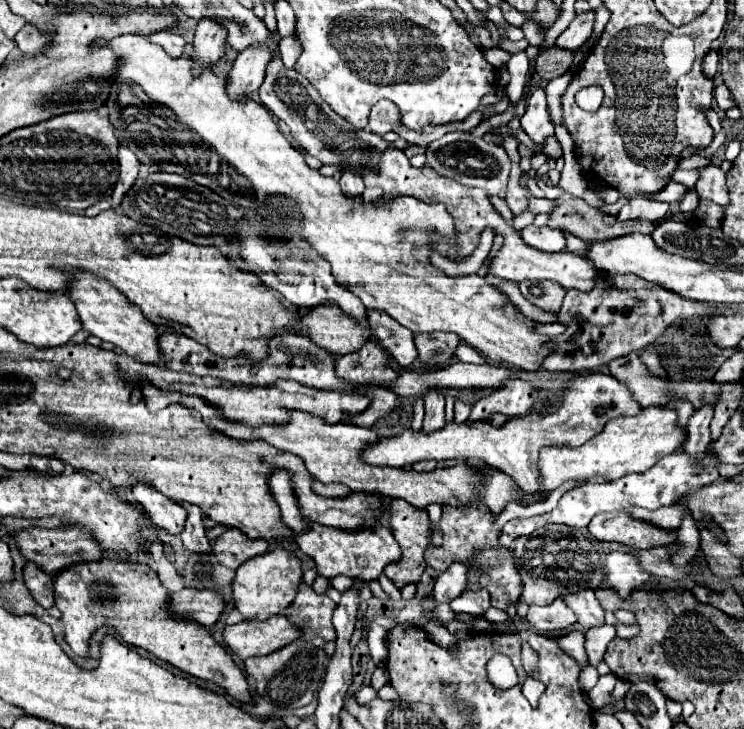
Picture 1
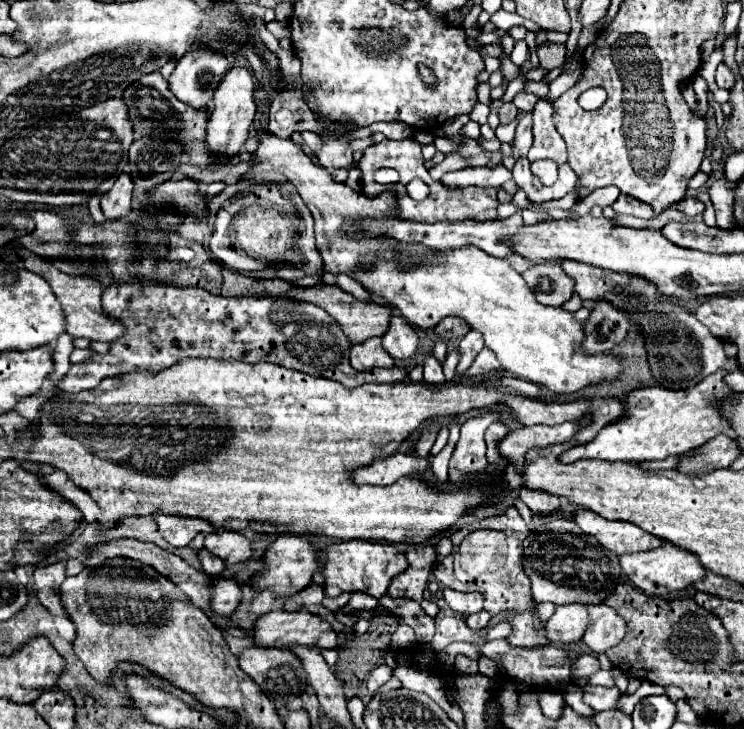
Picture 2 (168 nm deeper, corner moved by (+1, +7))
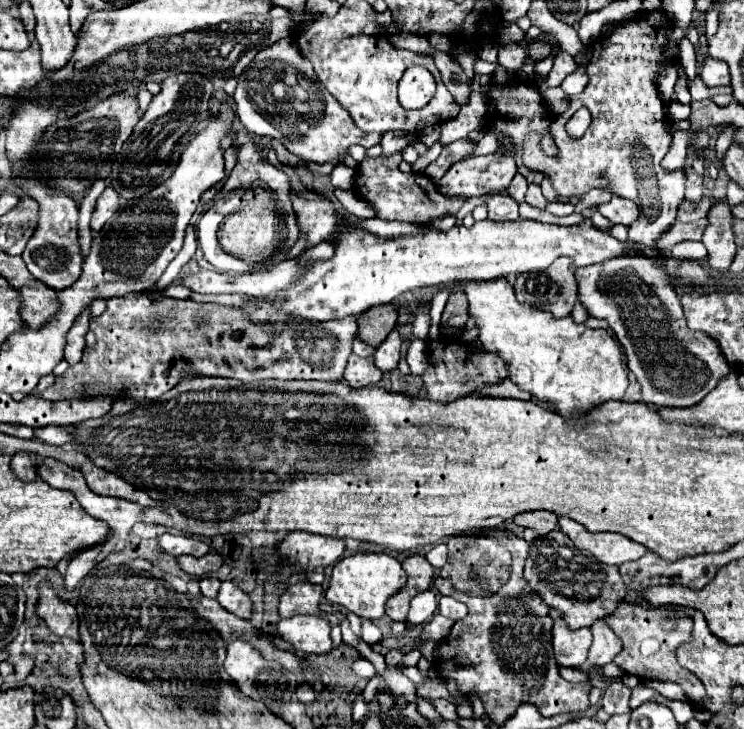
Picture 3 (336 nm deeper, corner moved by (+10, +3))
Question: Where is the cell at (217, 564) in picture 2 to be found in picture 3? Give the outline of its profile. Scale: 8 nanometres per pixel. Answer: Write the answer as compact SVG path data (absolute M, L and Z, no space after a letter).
M206 576L200 580L200 592L204 596L210 596L214 598L218 594L218 588L220 588L220 580L218 578L212 578L212 576Z

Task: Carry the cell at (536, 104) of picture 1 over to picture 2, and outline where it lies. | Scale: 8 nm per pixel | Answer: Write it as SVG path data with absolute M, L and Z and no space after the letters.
M523 114L521 120L517 122L517 132L515 132L515 140L513 140L513 158L515 158L515 160L527 156L527 152L529 152L529 148L531 148L531 142L533 142L531 116L533 116L533 114Z

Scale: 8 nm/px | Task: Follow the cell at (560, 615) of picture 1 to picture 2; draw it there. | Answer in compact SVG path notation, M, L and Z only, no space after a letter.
M583 604L557 606L555 614L547 620L547 638L561 644L575 644L587 630L587 608Z

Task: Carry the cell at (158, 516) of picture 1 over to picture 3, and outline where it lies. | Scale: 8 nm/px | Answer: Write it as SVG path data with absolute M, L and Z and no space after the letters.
M164 532L158 536L158 544L164 552L172 554L174 558L178 558L180 554L192 554L192 556L204 556L206 552L210 552L212 548L198 540L198 538L188 538L188 536L180 536L180 534L170 534Z

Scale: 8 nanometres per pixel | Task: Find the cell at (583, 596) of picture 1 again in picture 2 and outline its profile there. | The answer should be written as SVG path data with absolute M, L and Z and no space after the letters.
M597 604L597 606L587 606L591 626L587 628L583 642L589 646L591 652L603 654L605 650L617 646L627 630L625 620L609 606Z

